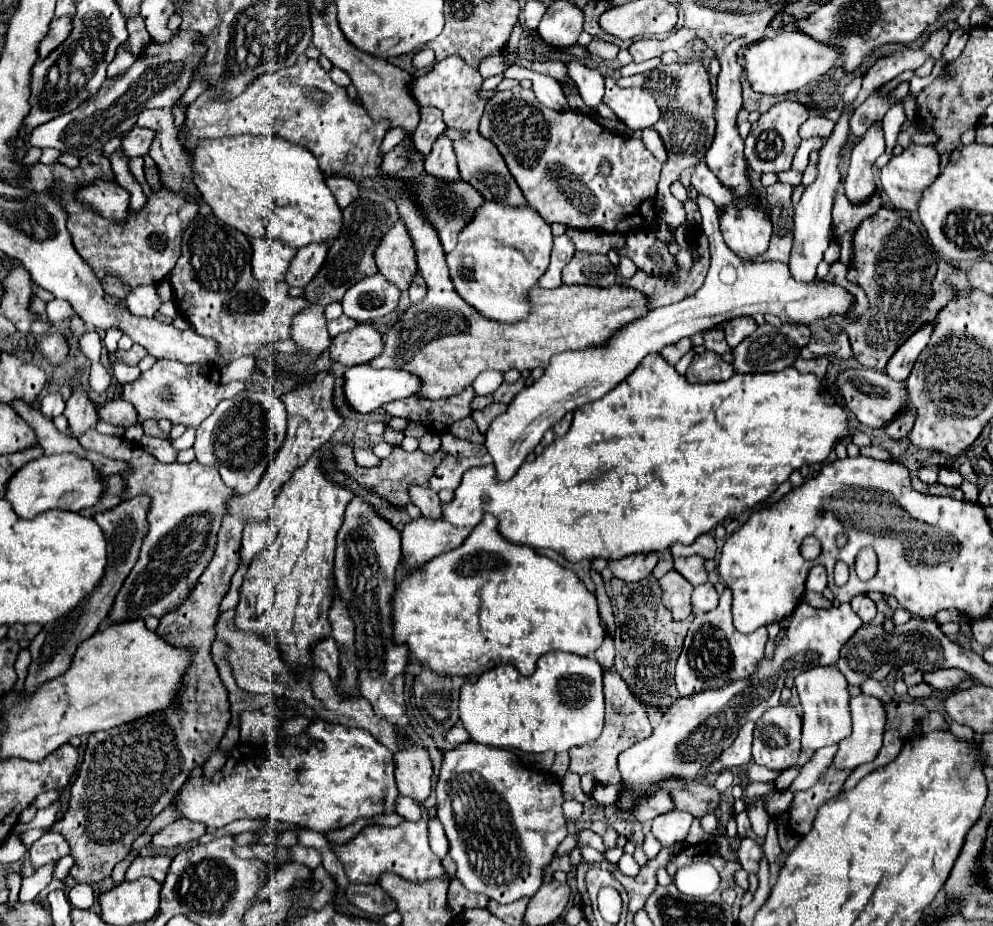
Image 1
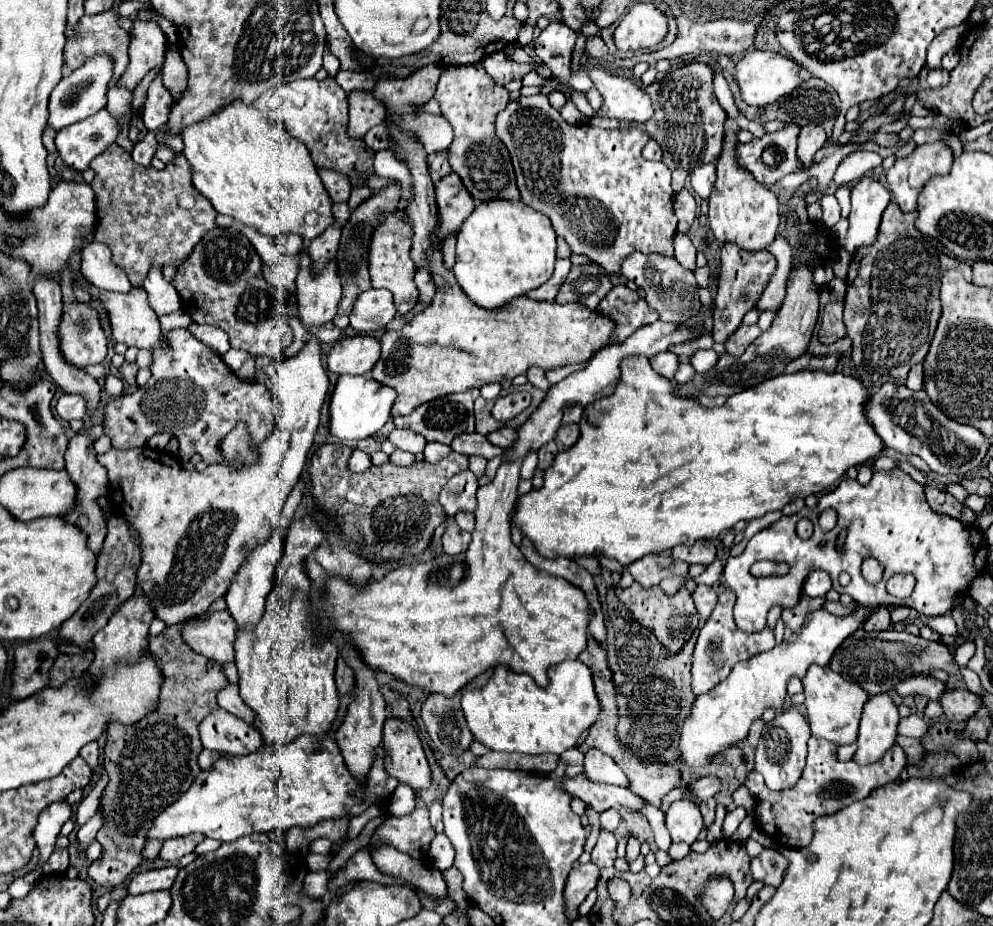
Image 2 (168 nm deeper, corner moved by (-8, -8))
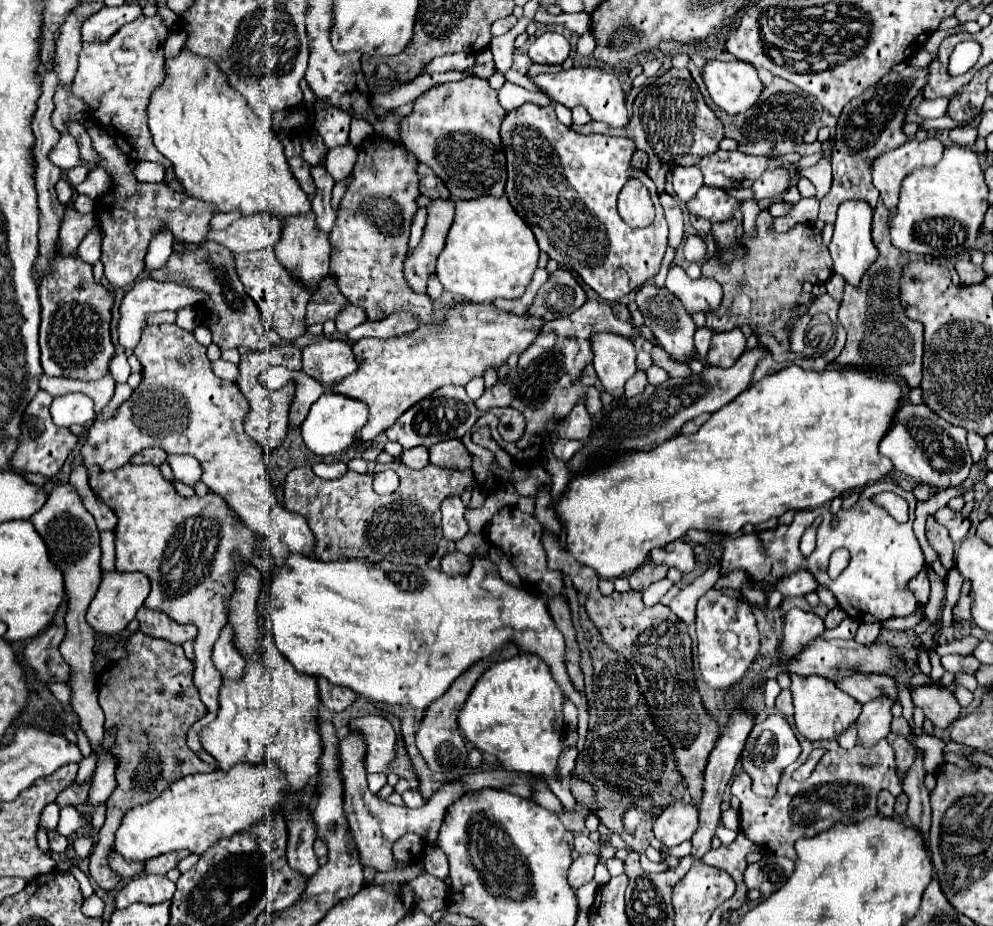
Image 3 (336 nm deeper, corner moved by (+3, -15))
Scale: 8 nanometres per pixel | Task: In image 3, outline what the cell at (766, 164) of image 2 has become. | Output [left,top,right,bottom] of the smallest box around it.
[698,150,768,188]

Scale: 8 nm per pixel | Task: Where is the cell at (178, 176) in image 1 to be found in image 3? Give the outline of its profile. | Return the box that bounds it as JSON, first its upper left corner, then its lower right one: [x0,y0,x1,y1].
[74,16,171,170]

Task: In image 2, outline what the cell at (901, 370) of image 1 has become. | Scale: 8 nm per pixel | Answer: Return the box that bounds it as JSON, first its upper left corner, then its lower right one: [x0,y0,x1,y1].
[907,365,923,391]

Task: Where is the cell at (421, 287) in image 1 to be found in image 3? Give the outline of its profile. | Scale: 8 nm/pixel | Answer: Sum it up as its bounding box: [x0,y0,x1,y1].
[404,200,454,294]

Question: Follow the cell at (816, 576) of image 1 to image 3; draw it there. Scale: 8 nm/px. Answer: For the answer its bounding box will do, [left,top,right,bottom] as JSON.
[776,570,818,598]

